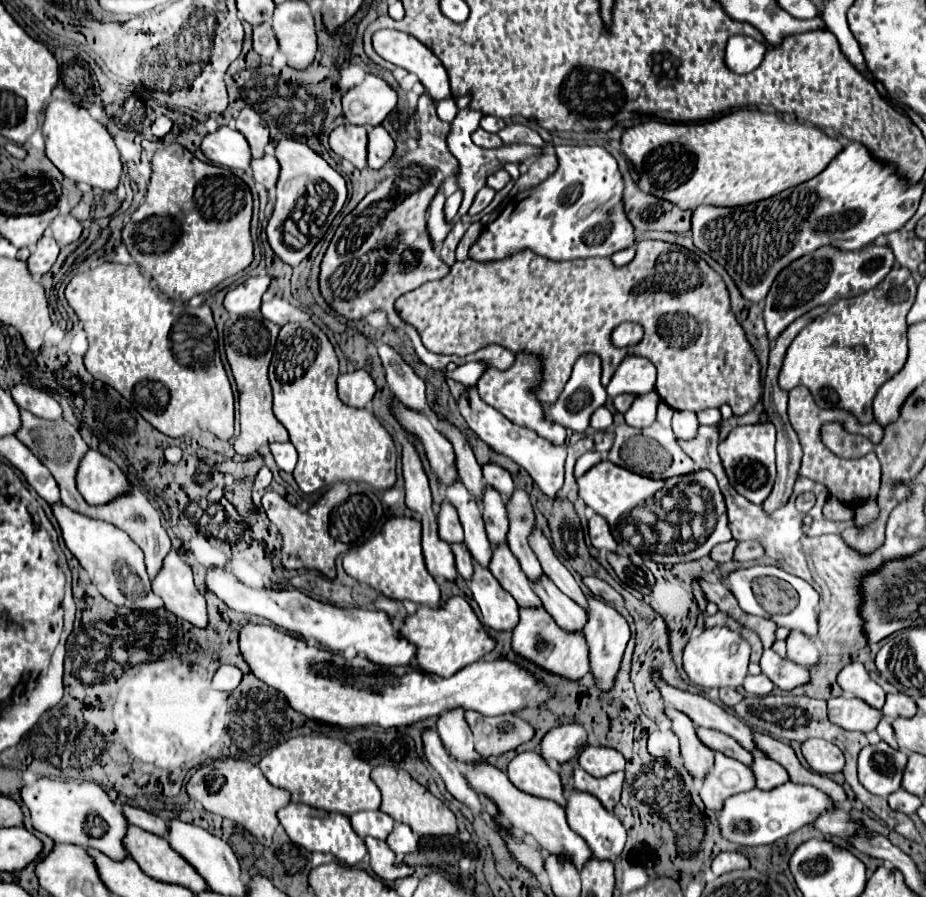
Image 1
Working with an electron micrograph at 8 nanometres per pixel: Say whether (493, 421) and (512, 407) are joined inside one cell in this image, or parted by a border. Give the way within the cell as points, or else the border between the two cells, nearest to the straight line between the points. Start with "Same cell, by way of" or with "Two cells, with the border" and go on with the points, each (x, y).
Two cells, with the border (476, 385), (476, 391), (483, 402), (495, 408), (497, 412), (503, 413), (503, 416), (508, 418), (513, 424), (527, 427), (540, 436)

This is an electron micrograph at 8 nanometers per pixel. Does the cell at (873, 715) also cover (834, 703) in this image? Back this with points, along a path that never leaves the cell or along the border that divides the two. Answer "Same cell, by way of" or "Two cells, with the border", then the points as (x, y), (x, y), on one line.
Same cell, by way of (853, 703)

